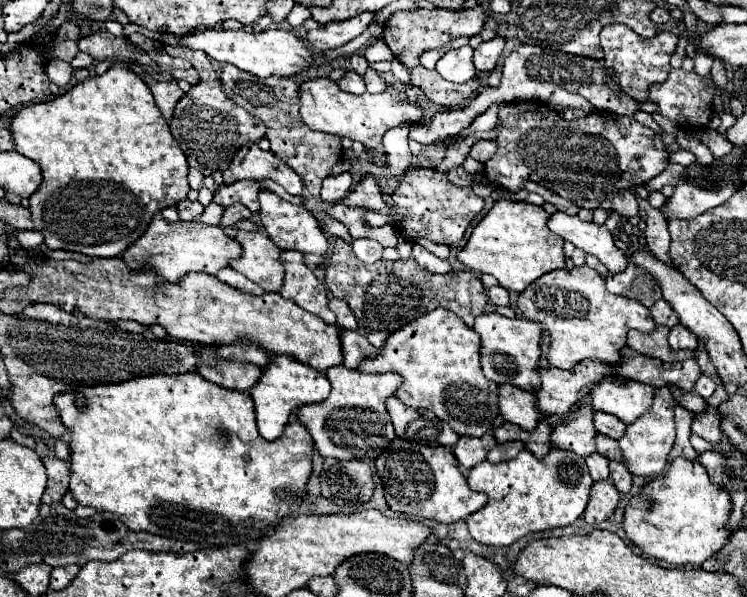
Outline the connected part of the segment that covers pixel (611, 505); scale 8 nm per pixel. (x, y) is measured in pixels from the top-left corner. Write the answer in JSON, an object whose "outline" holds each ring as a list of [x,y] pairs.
{"outline":[[[611,480],[595,482],[591,488],[591,496],[589,496],[589,504],[585,508],[583,520],[587,524],[597,524],[607,520],[609,516],[613,516],[617,502],[619,502],[619,492],[617,488],[613,488]]]}

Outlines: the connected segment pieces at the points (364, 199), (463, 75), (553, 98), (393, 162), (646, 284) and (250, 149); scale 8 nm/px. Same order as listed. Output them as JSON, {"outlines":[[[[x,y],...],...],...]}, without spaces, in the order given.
{"outlines":[[[[363,178],[345,198],[343,198],[345,206],[351,208],[365,208],[365,210],[373,210],[373,212],[381,212],[381,214],[389,214],[389,206],[385,204],[379,186],[375,182],[375,178]]],[[[471,46],[451,50],[437,62],[437,72],[449,82],[457,82],[457,84],[469,82],[477,74],[471,58],[473,58],[473,48]]],[[[555,88],[555,92],[549,96],[549,106],[553,106],[557,112],[565,110],[565,108],[581,108],[585,110],[587,114],[589,112],[595,112],[595,108],[583,98],[583,96],[577,96],[575,92],[569,92],[565,88]]],[[[409,124],[397,126],[385,132],[383,136],[383,152],[385,152],[385,166],[389,168],[391,176],[401,176],[413,166],[411,150],[409,150]]],[[[629,262],[625,272],[607,274],[607,290],[611,294],[639,300],[647,308],[653,306],[661,298],[661,288],[659,288],[657,280],[653,280],[653,276],[645,268],[633,264],[633,262]]],[[[245,144],[223,172],[223,184],[233,184],[237,180],[271,178],[281,184],[289,194],[303,192],[303,180],[273,152],[261,150],[257,144]]]]}

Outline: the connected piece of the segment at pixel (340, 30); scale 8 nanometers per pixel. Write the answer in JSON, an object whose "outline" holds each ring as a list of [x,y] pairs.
{"outline":[[[361,12],[345,22],[333,22],[329,26],[325,24],[321,30],[309,30],[307,42],[317,52],[333,50],[333,48],[347,44],[355,36],[363,34],[369,28],[369,24],[373,24],[373,22],[375,22],[375,12]]]}

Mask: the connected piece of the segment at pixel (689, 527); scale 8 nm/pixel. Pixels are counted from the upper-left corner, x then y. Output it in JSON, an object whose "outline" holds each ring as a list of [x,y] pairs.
{"outline":[[[675,458],[665,474],[645,484],[641,494],[627,502],[623,528],[627,538],[655,560],[673,566],[703,564],[729,542],[731,530],[727,524],[731,508],[729,492],[713,484],[707,470],[697,460]]]}

